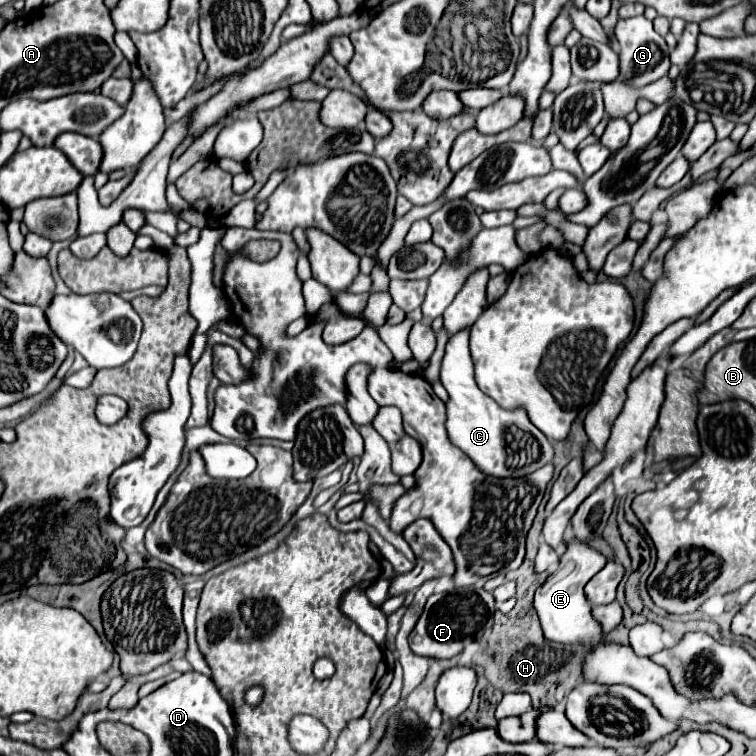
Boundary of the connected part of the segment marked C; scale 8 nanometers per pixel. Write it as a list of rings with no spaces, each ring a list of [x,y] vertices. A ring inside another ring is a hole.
[[[469,331],[451,335],[443,365],[441,383],[449,393],[447,433],[449,439],[477,465],[479,471],[499,479],[527,477],[553,459],[553,447],[547,437],[527,419],[525,411],[503,411],[489,395],[485,395],[473,377],[473,361],[469,355]]]

